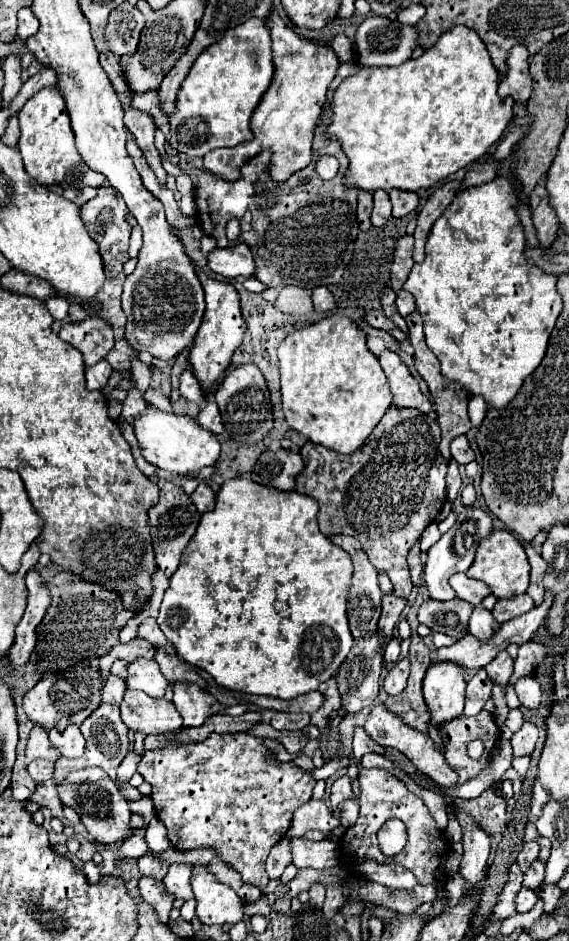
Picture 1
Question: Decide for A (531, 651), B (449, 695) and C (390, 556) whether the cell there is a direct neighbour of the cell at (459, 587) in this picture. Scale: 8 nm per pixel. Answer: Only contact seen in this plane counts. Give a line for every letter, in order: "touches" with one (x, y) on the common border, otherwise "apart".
A: apart
B: apart
C: apart

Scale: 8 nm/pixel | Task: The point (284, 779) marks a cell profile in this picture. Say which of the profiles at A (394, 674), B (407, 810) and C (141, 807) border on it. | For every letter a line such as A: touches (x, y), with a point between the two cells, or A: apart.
A: apart
B: apart
C: touches (153, 805)

